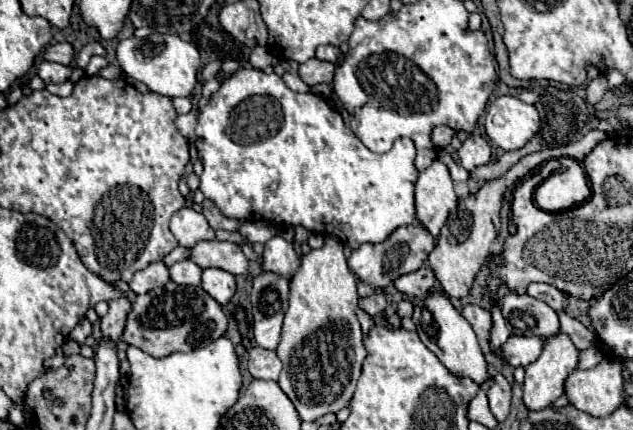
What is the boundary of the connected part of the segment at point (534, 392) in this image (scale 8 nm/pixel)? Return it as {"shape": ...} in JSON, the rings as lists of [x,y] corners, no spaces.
{"shape":[[[559,331],[551,337],[545,337],[545,343],[543,343],[543,351],[541,355],[537,357],[537,361],[529,363],[525,367],[525,383],[523,383],[523,401],[527,405],[527,409],[545,409],[549,407],[557,397],[563,395],[563,383],[565,379],[569,377],[571,371],[575,371],[577,367],[577,355],[579,351],[575,349],[575,345],[571,343],[569,335],[565,331]]]}

